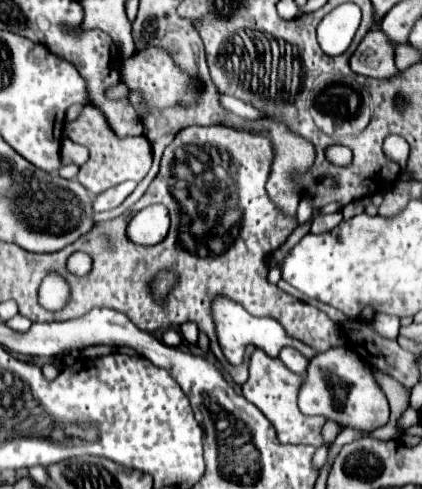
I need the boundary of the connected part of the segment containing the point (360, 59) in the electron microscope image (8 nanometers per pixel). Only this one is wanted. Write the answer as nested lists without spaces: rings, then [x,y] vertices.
[[[377,30],[377,36],[365,36],[361,40],[361,46],[349,60],[351,70],[371,78],[389,78],[399,74],[395,66],[395,48],[397,44],[389,42],[389,38]]]

